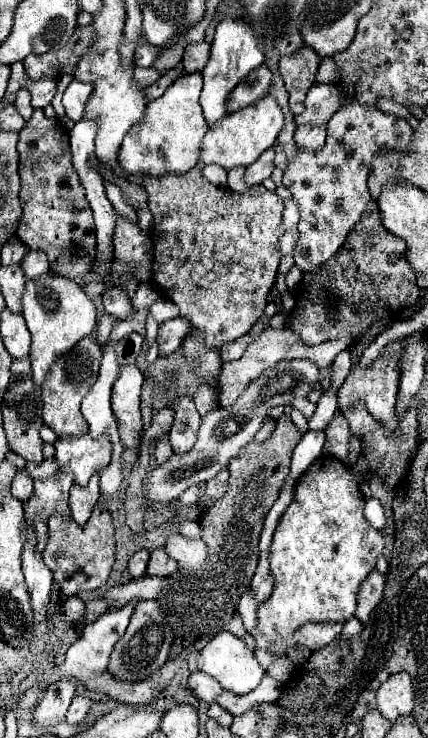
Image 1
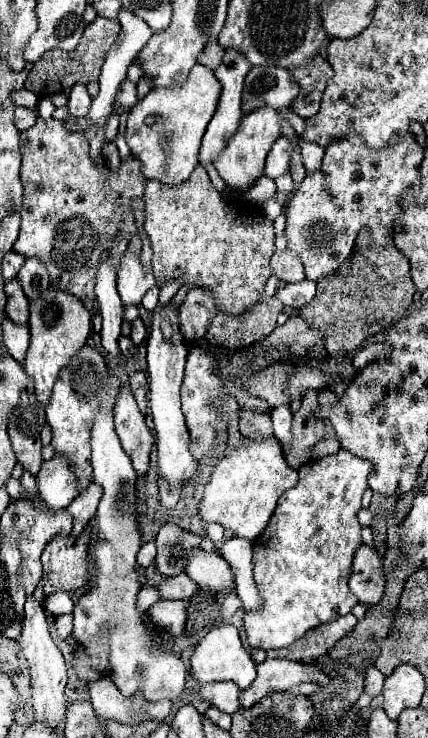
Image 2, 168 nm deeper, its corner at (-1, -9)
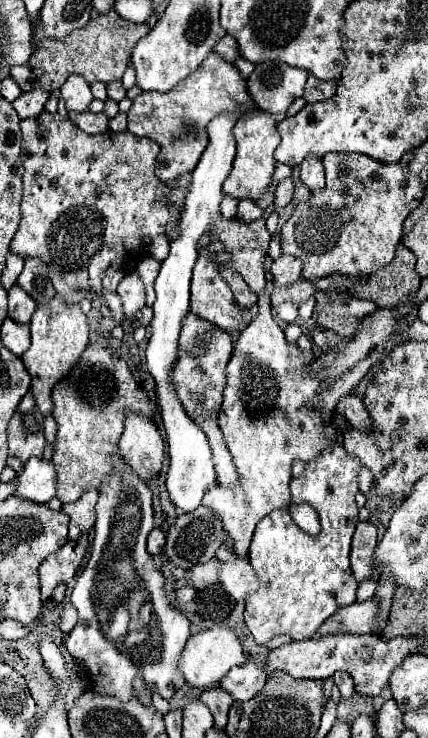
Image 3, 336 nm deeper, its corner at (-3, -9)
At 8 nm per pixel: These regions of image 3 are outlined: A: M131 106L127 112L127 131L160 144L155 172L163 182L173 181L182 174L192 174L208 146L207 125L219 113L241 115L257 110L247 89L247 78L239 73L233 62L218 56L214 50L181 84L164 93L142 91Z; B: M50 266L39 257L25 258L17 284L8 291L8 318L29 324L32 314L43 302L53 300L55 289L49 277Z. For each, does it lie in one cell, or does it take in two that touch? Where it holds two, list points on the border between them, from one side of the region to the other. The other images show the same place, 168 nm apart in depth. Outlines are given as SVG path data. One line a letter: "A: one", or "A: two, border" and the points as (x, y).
A: one
B: two, border (16, 284), (28, 294), (39, 304)

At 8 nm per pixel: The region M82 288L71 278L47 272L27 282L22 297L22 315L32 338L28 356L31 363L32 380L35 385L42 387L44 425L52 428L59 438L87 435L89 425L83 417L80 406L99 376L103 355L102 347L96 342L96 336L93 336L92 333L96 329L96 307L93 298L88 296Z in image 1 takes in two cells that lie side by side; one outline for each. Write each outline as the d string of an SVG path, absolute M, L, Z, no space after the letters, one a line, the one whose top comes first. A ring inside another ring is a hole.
M52 272L26 283L22 297L22 315L32 338L28 356L32 380L39 387L45 383L51 365L83 338L93 335L92 331L96 329L97 317L93 298L82 288L71 278L56 276Z
M90 335L83 338L51 365L50 372L42 385L42 418L44 425L52 428L57 433L57 437L87 435L89 425L83 417L80 406L99 376L102 355L102 347L96 342L96 336Z

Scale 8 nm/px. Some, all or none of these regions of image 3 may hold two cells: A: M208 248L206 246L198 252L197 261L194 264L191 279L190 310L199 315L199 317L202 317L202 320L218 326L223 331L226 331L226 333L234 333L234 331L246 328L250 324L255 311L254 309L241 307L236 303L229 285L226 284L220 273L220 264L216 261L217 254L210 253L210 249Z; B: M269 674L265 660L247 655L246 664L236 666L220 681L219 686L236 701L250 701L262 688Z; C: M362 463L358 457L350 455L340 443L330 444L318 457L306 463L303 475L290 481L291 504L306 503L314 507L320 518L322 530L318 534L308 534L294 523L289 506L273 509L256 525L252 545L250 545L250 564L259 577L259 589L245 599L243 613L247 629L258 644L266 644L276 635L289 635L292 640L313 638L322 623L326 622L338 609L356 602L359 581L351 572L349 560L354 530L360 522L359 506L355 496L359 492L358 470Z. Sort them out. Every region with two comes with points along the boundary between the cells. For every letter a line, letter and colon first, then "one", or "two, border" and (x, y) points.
A: one
B: one
C: one

